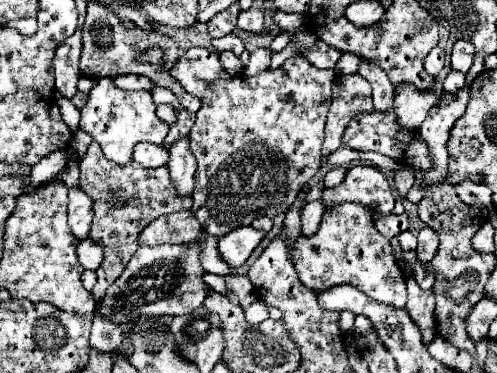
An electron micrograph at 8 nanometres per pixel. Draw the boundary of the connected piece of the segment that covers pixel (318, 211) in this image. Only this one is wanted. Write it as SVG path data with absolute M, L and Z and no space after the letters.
M317 200L305 204L305 208L301 212L301 232L303 232L303 236L313 236L313 232L319 228L319 220L321 220L323 212L325 212L325 208Z

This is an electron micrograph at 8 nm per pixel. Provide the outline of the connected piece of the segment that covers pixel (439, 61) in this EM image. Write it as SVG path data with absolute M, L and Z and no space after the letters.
M433 48L429 52L429 56L425 58L425 70L431 74L431 76L437 76L445 64L445 52L441 48Z

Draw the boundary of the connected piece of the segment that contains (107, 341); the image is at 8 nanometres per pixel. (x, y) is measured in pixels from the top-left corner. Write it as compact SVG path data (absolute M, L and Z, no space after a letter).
M95 312L93 328L91 328L91 346L107 352L107 350L121 346L121 336L123 336L121 324L113 324L109 320L103 320L101 314Z

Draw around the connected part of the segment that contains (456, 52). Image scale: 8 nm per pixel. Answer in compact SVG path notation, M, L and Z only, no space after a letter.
M463 40L455 42L453 44L453 52L451 52L451 66L453 66L453 70L459 70L459 72L467 74L471 64L473 64L473 54L475 54L473 44L463 42Z

